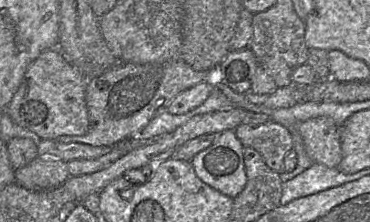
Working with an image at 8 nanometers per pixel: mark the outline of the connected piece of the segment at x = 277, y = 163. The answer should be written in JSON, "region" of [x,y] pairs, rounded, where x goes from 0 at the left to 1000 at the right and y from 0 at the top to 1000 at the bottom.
{"region":[[[730,545],[697,568],[651,559],[635,599],[659,662],[686,667],[705,694],[732,766],[765,775],[768,712],[795,662],[786,586]]]}

